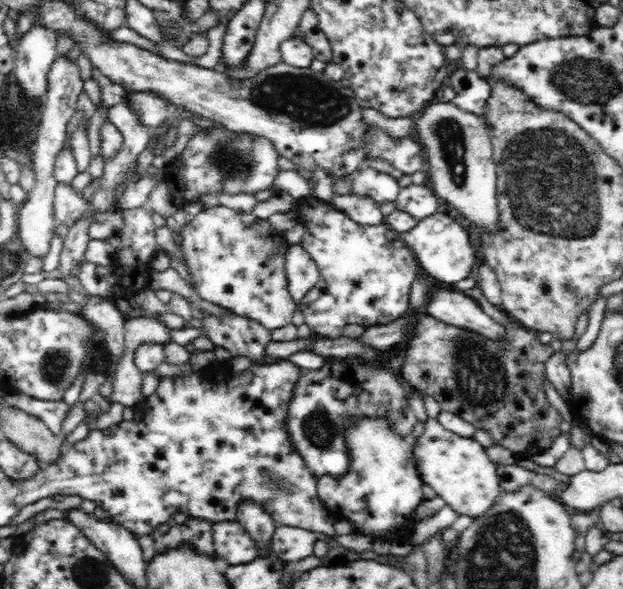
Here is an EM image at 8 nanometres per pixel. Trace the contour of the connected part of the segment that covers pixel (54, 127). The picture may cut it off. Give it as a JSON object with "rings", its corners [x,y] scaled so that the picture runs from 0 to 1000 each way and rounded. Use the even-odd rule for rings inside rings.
{"rings":[[[106,93],[91,95],[83,105],[75,129],[75,153],[64,177],[64,207],[50,260],[47,261],[56,292],[56,314],[43,329],[43,338],[29,358],[30,377],[26,404],[34,411],[47,436],[69,438],[80,426],[80,407],[87,402],[87,384],[93,379],[87,367],[87,323],[91,307],[87,299],[88,272],[101,253],[109,233],[109,209],[122,185],[125,163],[133,156],[133,139],[122,107],[109,102]]]}

